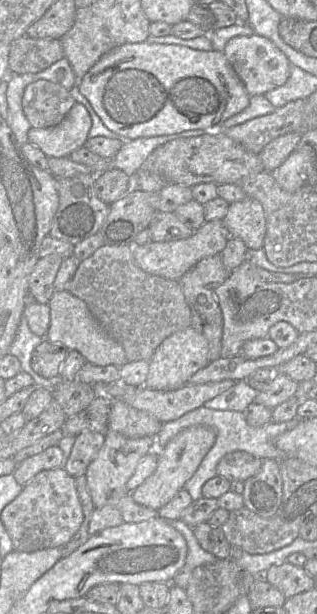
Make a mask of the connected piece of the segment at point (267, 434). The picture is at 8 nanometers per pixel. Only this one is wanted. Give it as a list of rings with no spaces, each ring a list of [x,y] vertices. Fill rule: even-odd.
[[[202,406],[176,420],[162,424],[159,433],[155,437],[156,447],[161,448],[165,446],[178,433],[191,426],[209,426],[216,430],[217,436],[213,447],[203,458],[193,476],[184,485],[184,489],[189,492],[192,500],[194,501],[202,497],[203,485],[217,475],[216,469],[219,461],[229,453],[244,451],[261,460],[270,458],[282,461],[285,459],[284,452],[276,447],[275,440],[279,435],[294,428],[299,420],[300,419],[295,418],[288,422],[270,422],[261,427],[253,427],[247,423],[243,412],[214,410]]]

